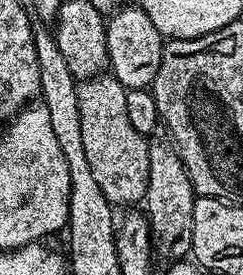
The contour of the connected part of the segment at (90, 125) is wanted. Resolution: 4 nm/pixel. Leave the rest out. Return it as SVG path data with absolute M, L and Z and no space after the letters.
M109 73L97 78L85 79L78 87L80 104L80 140L84 140L84 156L88 156L88 168L96 176L96 184L115 207L141 203L148 188L147 135L136 132L128 120L126 87L120 85Z

